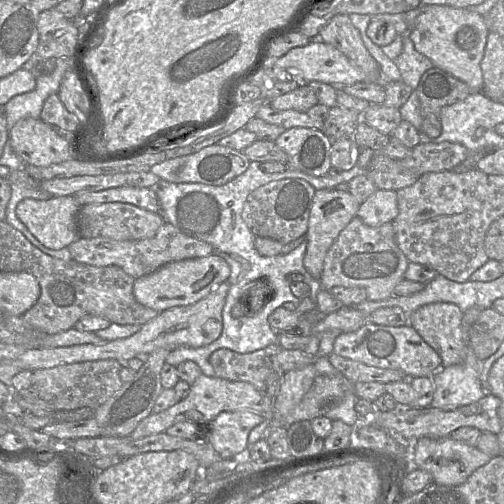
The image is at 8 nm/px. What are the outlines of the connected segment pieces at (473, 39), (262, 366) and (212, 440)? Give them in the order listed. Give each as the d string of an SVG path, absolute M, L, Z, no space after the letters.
M422 5L409 38L420 54L437 67L465 83L471 92L482 92L483 74L481 60L489 30L483 16L464 8L446 5Z
M269 345L242 354L221 348L210 355L209 361L216 377L248 382L261 394L276 398L285 373L276 356L281 349L280 345Z
M251 411L221 412L209 423L210 433L206 442L223 458L231 459L248 448L250 431L263 422L265 416Z

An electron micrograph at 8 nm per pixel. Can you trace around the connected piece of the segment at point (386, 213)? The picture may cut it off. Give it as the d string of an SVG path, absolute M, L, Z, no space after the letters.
M377 190L360 204L356 216L369 227L379 227L392 223L398 213L396 192Z

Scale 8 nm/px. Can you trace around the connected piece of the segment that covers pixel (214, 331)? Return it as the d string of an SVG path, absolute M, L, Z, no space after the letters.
M222 282L206 297L194 304L177 306L160 312L133 335L108 341L104 344L78 344L55 348L27 349L16 359L16 365L22 370L53 368L58 365L85 361L116 359L127 361L139 353L150 354L158 348L173 350L178 347L198 348L215 341L221 335L223 322L222 310L229 291L229 282Z

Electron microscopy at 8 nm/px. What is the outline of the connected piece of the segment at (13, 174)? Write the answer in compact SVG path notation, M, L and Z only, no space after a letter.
M22 169L10 171L7 180L11 186L11 198L7 205L5 221L20 231L43 253L63 261L71 260L72 257L67 247L59 250L52 250L45 247L35 236L33 236L16 215L16 206L21 200L27 198L47 200L52 197L50 193L40 188L39 183L41 181L34 180Z

